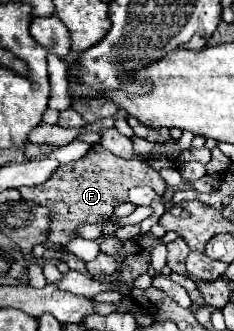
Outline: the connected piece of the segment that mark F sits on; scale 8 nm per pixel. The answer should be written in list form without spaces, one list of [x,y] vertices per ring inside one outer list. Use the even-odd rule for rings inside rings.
[[[93,145],[89,153],[69,165],[59,165],[57,171],[45,185],[35,187],[21,187],[19,193],[25,201],[35,205],[43,205],[51,211],[51,225],[49,225],[49,241],[55,245],[65,245],[69,241],[69,233],[77,229],[81,223],[103,221],[105,217],[113,215],[113,207],[127,201],[127,191],[135,185],[147,185],[157,193],[165,191],[165,181],[161,175],[143,161],[129,161],[121,159],[107,149]]]

